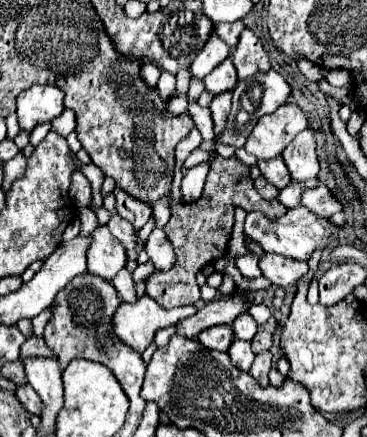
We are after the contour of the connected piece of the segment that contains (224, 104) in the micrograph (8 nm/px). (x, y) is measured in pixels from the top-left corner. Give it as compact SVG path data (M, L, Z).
M232 91L220 93L212 99L210 103L210 111L212 111L212 119L214 119L214 131L222 133L226 127L226 117L230 113L230 99L232 99Z

